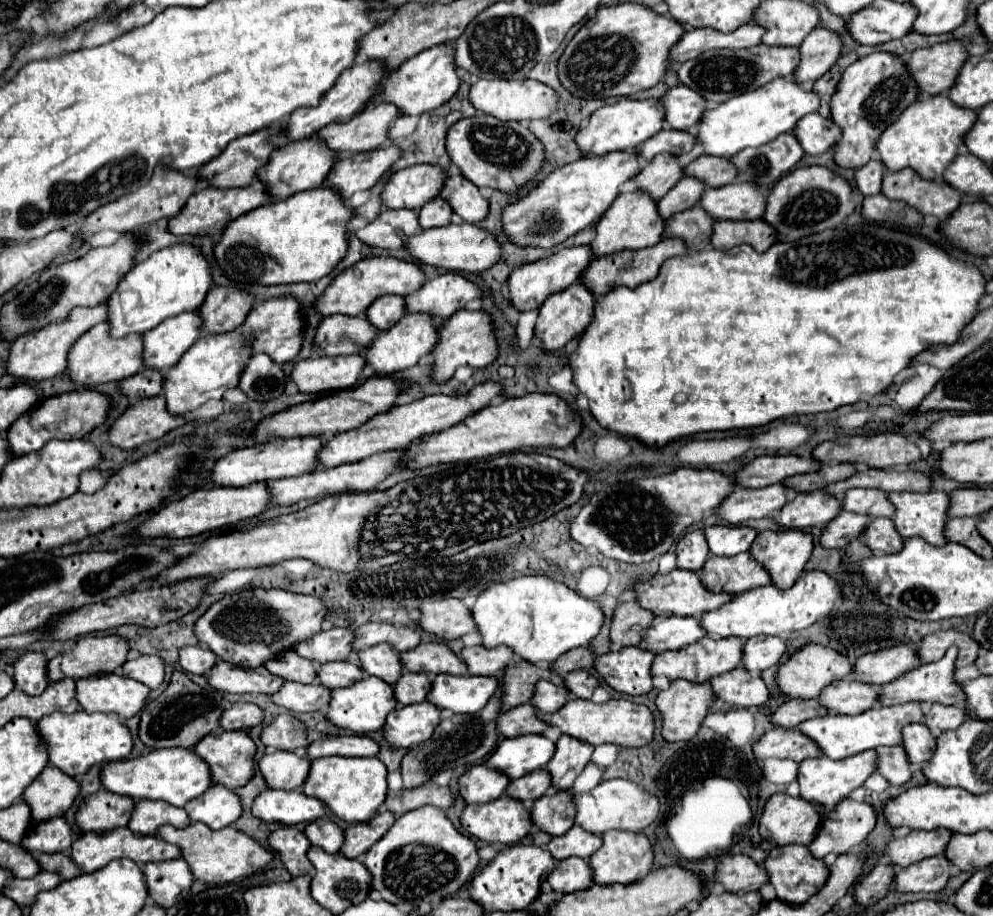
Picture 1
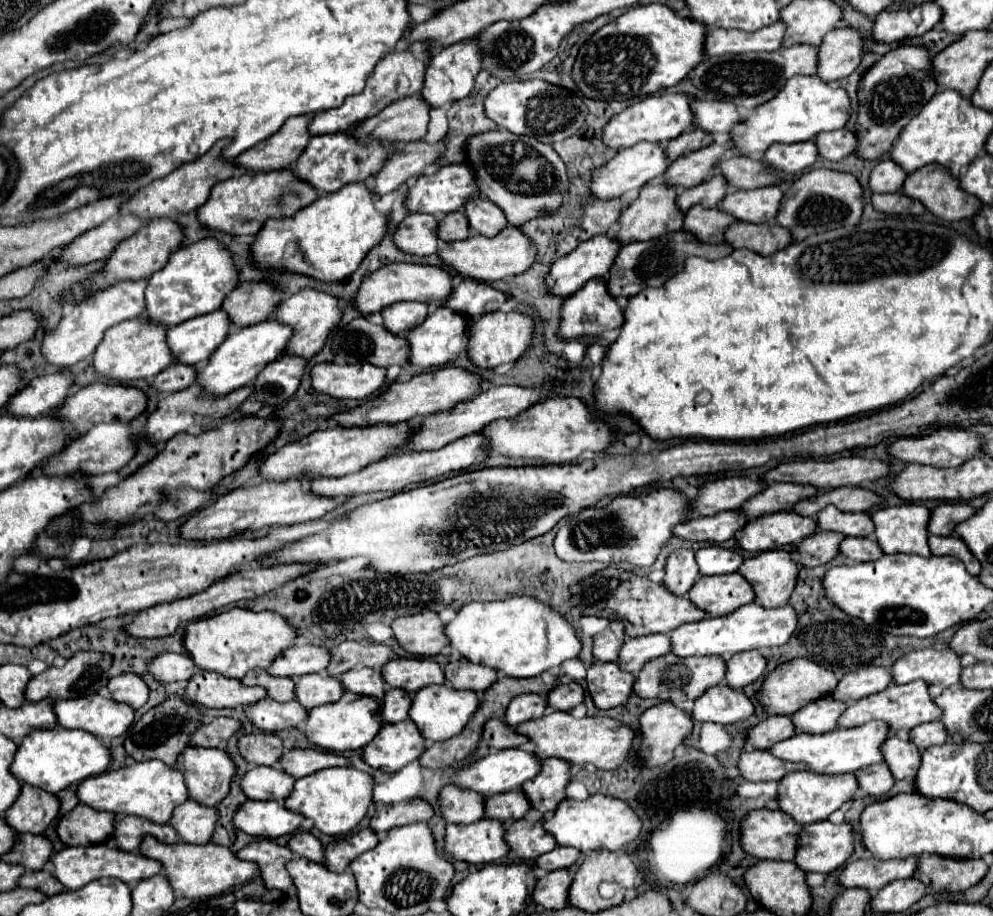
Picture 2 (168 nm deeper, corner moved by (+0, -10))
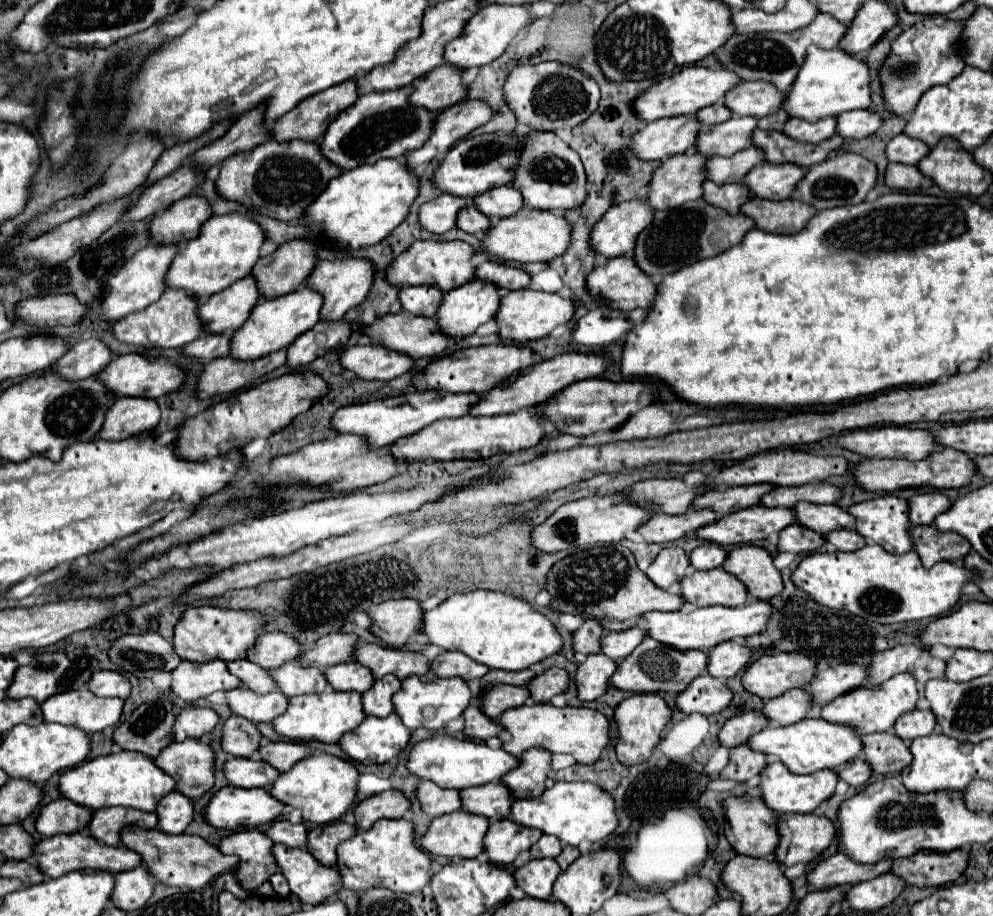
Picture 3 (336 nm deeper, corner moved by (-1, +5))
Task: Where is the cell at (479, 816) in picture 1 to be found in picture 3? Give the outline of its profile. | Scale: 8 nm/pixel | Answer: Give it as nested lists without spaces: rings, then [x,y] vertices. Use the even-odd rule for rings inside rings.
[[[452,812],[432,820],[420,844],[426,852],[446,858],[476,858],[482,852],[482,836],[486,834],[488,820],[468,812]]]

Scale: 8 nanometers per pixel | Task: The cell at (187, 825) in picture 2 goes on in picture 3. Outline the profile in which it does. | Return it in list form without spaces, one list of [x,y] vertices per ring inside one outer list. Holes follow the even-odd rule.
[[[174,790],[158,802],[156,814],[158,814],[158,830],[166,834],[182,834],[186,826],[192,822],[194,808],[186,796]]]

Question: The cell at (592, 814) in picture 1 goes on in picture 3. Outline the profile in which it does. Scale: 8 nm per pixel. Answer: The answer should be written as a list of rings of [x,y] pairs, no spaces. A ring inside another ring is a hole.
[[[556,782],[538,798],[514,800],[510,820],[526,828],[536,828],[542,834],[552,834],[562,846],[578,846],[582,840],[598,842],[618,826],[612,796],[590,782]]]

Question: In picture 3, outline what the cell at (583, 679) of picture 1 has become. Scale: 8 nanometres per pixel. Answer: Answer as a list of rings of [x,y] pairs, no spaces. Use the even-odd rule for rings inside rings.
[[[548,668],[540,676],[534,676],[528,688],[534,702],[548,702],[552,696],[562,694],[568,688],[568,674],[562,668]]]

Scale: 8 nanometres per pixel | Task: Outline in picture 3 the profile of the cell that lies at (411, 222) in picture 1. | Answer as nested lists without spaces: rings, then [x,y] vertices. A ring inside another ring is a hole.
[[[442,194],[432,202],[426,202],[420,208],[420,224],[434,232],[442,234],[456,226],[456,216],[462,208],[472,204],[472,198],[460,198],[454,194]]]

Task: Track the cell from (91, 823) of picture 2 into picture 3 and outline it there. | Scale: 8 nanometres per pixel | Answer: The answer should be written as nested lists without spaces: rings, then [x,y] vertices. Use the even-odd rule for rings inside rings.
[[[58,798],[40,810],[36,818],[36,830],[42,836],[80,832],[88,826],[90,816],[92,816],[92,810],[82,808],[66,798]]]

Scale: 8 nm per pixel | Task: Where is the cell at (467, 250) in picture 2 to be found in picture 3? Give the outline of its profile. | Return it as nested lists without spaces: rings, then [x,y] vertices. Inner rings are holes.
[[[524,206],[518,214],[496,220],[492,228],[486,232],[488,238],[484,238],[482,248],[506,262],[520,262],[520,264],[552,262],[554,258],[562,256],[568,250],[570,232],[572,232],[572,226],[562,214],[556,214],[550,210],[532,210]]]

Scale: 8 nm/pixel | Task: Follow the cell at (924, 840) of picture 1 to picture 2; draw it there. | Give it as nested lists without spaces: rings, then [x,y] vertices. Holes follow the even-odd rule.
[[[917,855],[905,857],[905,859],[867,859],[867,861],[853,861],[845,867],[839,881],[841,887],[863,887],[871,893],[885,887],[885,883],[897,881],[897,879],[909,879],[913,877],[917,869]]]

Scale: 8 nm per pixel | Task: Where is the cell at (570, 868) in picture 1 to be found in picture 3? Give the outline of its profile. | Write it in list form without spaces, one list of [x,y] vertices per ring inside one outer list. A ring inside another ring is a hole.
[[[542,858],[542,860],[530,860],[528,864],[516,868],[514,880],[516,886],[520,886],[526,892],[526,896],[548,900],[552,896],[552,886],[558,874],[560,874],[558,864],[552,858]]]

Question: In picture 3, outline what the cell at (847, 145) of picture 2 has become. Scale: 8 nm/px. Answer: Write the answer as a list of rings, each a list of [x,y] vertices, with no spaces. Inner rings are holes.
[[[872,110],[842,112],[842,116],[838,116],[838,134],[852,140],[872,136],[880,126],[882,126],[882,116]]]

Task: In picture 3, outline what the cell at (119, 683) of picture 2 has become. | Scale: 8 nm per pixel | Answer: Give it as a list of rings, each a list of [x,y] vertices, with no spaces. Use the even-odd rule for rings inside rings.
[[[98,670],[88,682],[88,690],[96,696],[104,698],[126,698],[130,694],[130,682],[118,674],[118,672],[108,672],[108,670]]]

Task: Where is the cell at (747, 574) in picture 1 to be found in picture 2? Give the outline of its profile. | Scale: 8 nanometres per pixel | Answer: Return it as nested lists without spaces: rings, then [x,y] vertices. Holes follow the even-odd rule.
[[[741,573],[703,575],[689,591],[689,599],[711,617],[727,615],[741,605],[753,603],[755,595]]]

